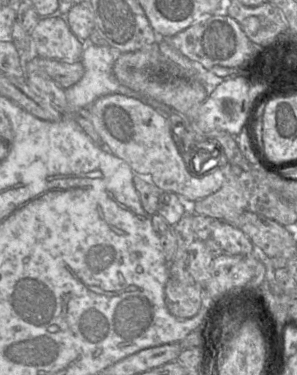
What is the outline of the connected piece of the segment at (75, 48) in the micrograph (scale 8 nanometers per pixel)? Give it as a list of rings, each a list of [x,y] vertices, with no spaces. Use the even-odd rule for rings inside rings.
[[[61,17],[40,18],[30,36],[39,57],[69,63],[81,61],[82,41]]]

